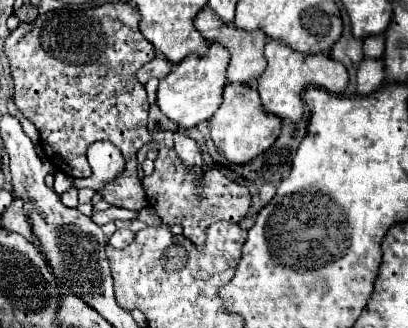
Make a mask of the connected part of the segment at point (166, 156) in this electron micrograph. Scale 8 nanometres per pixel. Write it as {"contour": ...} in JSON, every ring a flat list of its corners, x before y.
{"contour":[[159,148,159,156,155,158,155,172,151,176,143,178,143,188,147,194,147,202,151,208,155,208,157,216,173,226,181,224,183,226,183,236,189,238,193,244,203,244,205,240,205,228,227,220,227,222,241,222,251,206,251,194,245,186,235,184,233,180,225,178,219,174,215,168,207,168,201,180,201,194,197,194,195,188,195,178,187,172,187,168,179,162,175,150,171,148]]}

